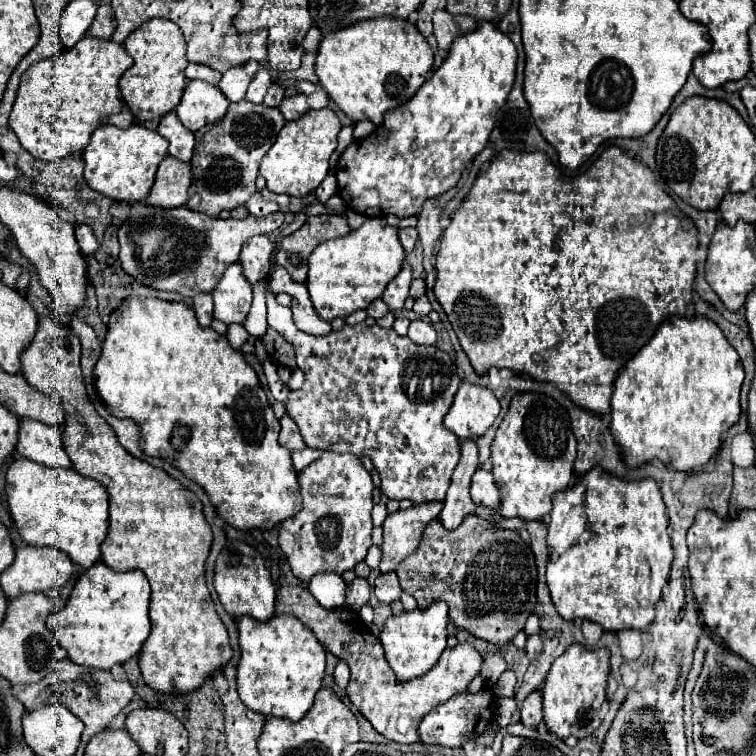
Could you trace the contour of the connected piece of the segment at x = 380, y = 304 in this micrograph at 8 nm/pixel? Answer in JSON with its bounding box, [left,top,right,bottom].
[366,299,388,319]

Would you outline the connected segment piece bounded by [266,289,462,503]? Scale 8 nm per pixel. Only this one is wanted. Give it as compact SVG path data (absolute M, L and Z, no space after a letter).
M266 289L266 293L268 325L294 347L296 363L306 375L302 389L292 391L286 405L286 411L296 421L304 443L312 449L370 457L380 473L382 493L388 499L410 499L414 503L442 501L450 485L450 475L460 457L458 437L442 423L462 381L450 355L432 345L416 345L408 337L400 337L394 329L382 329L378 325L368 327L366 323L344 325L340 331L332 331L324 337L304 333L296 329L292 309L278 305L270 289Z

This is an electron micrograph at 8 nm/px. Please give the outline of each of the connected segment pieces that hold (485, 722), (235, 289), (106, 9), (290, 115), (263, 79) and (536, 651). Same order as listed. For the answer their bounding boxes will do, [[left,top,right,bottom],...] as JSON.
[[418,687,494,749],[212,263,252,323],[88,5,116,39],[280,93,310,121],[246,67,272,103],[526,635,542,659]]

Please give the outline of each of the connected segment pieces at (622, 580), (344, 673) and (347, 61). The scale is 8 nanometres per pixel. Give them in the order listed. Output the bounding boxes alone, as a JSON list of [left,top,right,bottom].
[[546,469,672,631],[334,661,350,689],[316,17,434,125]]

